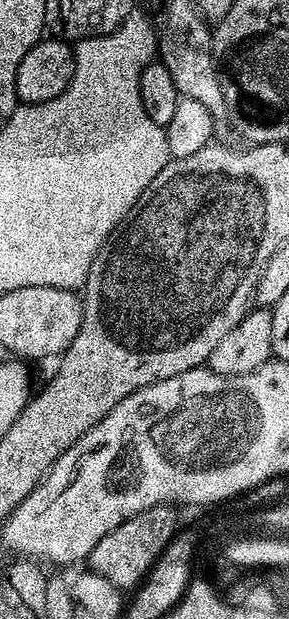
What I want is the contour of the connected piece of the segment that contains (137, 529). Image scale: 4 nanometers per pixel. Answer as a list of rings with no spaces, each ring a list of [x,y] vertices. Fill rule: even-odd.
[[[161,504],[128,518],[128,522],[120,522],[120,526],[112,530],[112,534],[104,534],[104,538],[100,538],[100,542],[96,542],[96,546],[90,551],[89,571],[108,578],[108,582],[112,582],[120,590],[138,588],[179,531],[178,516],[174,512],[177,511],[173,507]]]

